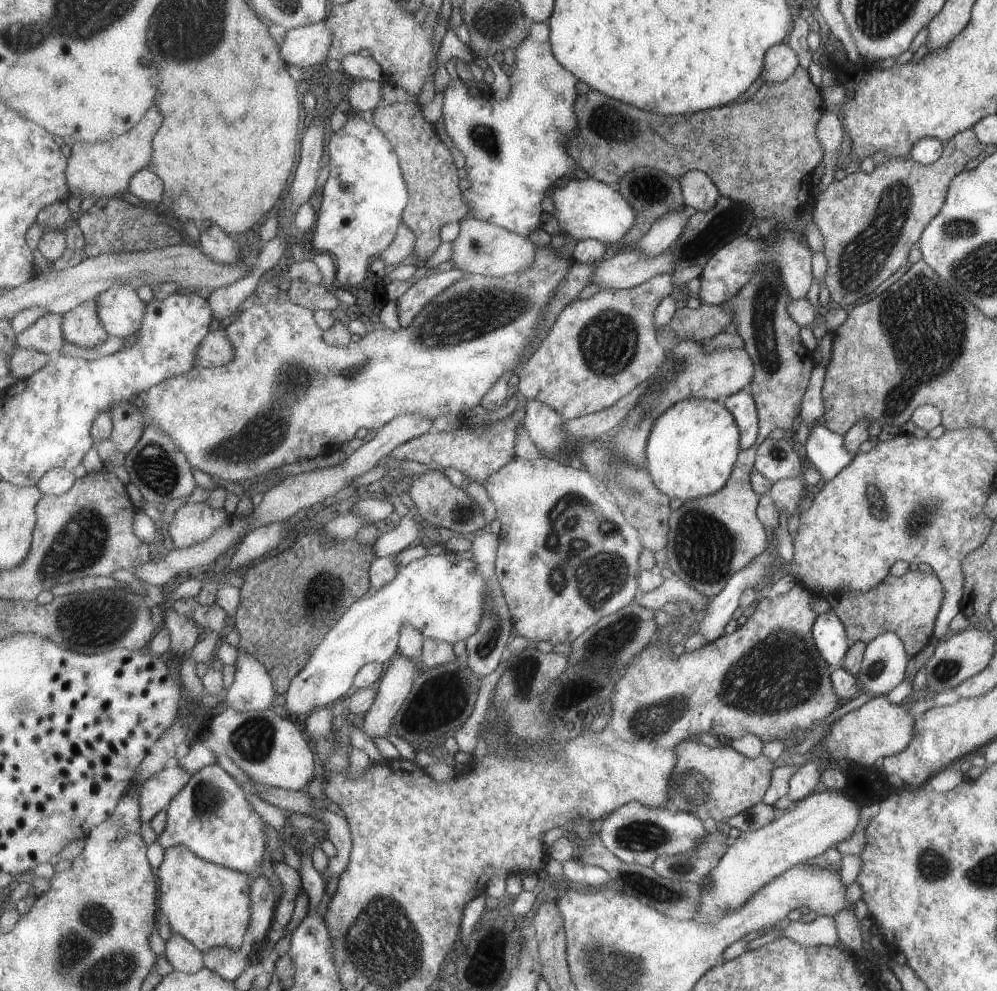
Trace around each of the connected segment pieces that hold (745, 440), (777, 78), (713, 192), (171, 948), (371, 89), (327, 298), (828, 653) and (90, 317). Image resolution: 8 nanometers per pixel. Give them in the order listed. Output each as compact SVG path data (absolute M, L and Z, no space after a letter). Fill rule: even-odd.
M739 390L721 403L726 410L735 418L735 423L739 428L739 449L746 450L749 446L754 446L755 438L758 435L758 410L757 404L751 394Z
M784 44L771 46L763 58L763 72L760 74L764 82L784 82L798 68L797 54Z
M691 170L683 174L678 178L678 182L684 207L688 208L689 212L707 212L717 202L717 198L720 198L713 182L707 174L699 170Z
M172 933L164 955L175 971L185 974L196 974L206 967L205 954L181 934Z
M357 80L348 92L348 102L354 112L370 116L383 102L385 80Z
M299 278L291 280L291 286L287 292L289 292L289 300L293 304L309 308L314 312L317 310L331 312L335 308L342 306L329 287L325 287L322 284L311 285Z
M830 610L825 614L815 616L814 625L811 626L811 640L815 650L827 666L839 669L842 659L847 651L847 638L845 627L835 614Z
M91 298L83 302L81 306L65 313L63 329L65 339L69 340L71 344L79 344L79 346L87 346L87 348L105 344L110 336L101 324L99 310L97 310L97 298Z

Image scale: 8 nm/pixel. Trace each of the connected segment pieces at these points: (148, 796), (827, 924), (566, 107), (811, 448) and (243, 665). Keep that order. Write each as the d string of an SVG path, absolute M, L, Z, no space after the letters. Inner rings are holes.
M173 765L151 776L141 786L141 820L152 822L157 814L168 809L179 792L189 784L193 774L181 766Z
M817 915L809 923L801 923L800 920L790 921L785 918L781 921L774 922L770 927L761 927L757 932L761 936L771 930L778 930L780 937L785 937L803 946L831 946L841 943L836 933L834 918L829 915Z
M534 22L530 26L525 42L515 48L514 65L510 66L511 69L505 68L511 92L503 100L495 99L490 92L473 98L469 94L469 88L454 76L448 83L444 92L443 120L448 136L465 158L462 171L470 182L469 188L463 192L463 200L469 204L471 210L462 220L488 221L528 238L541 224L541 200L549 196L553 182L557 178L562 181L568 179L577 170L575 160L563 146L567 138L573 138L579 132L574 110L575 98L579 95L579 81L551 54L550 35L548 22Z
M812 425L805 444L800 447L807 464L814 468L823 482L829 482L856 454L843 448L843 436L830 432L824 425Z
M240 650L234 665L236 674L224 704L237 712L269 710L277 696L276 681L265 666L249 652Z

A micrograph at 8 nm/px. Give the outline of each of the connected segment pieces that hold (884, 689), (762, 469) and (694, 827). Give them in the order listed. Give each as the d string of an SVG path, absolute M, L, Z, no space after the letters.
M887 632L865 646L855 680L861 691L887 695L905 675L906 650L897 635Z
M766 437L757 447L754 457L754 472L759 473L770 483L779 482L783 478L799 476L801 460L793 452L791 444L783 438L771 440Z
M633 801L619 806L601 821L598 836L602 846L621 862L646 868L650 868L660 856L691 850L705 834L695 815L668 808L651 808Z

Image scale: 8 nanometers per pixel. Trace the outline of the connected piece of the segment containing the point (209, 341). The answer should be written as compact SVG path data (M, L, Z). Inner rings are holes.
M218 326L207 334L199 350L197 350L197 364L199 367L213 368L225 366L235 358L235 344L229 340L227 327Z

